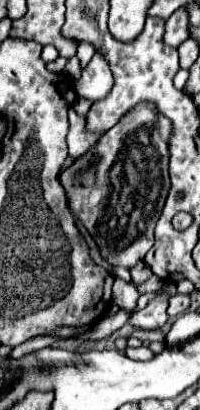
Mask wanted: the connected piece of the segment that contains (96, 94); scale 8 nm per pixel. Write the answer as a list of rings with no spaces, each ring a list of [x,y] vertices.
[[[95,53],[91,63],[83,69],[81,79],[75,83],[75,91],[83,99],[97,103],[109,95],[111,87],[113,87],[113,75],[109,63],[99,53]]]

